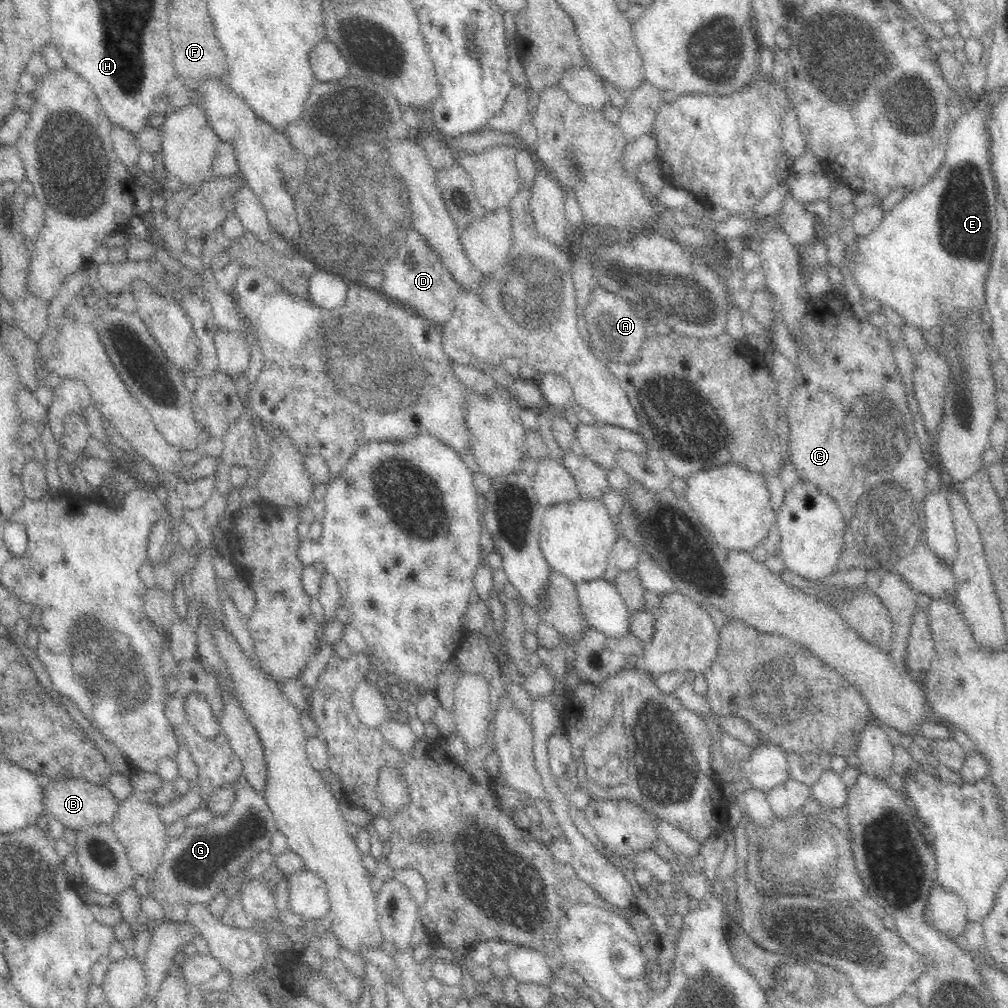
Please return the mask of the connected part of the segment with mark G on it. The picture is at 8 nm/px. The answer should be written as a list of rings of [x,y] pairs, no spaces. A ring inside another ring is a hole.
[[[240,775],[232,785],[235,786],[235,794],[238,794],[232,808],[205,826],[186,827],[183,836],[169,840],[162,862],[148,879],[148,896],[160,905],[168,921],[185,922],[187,907],[191,903],[209,905],[223,888],[228,872],[244,867],[253,857],[270,847],[271,838],[277,832],[270,807],[262,794],[254,792],[246,777]]]

